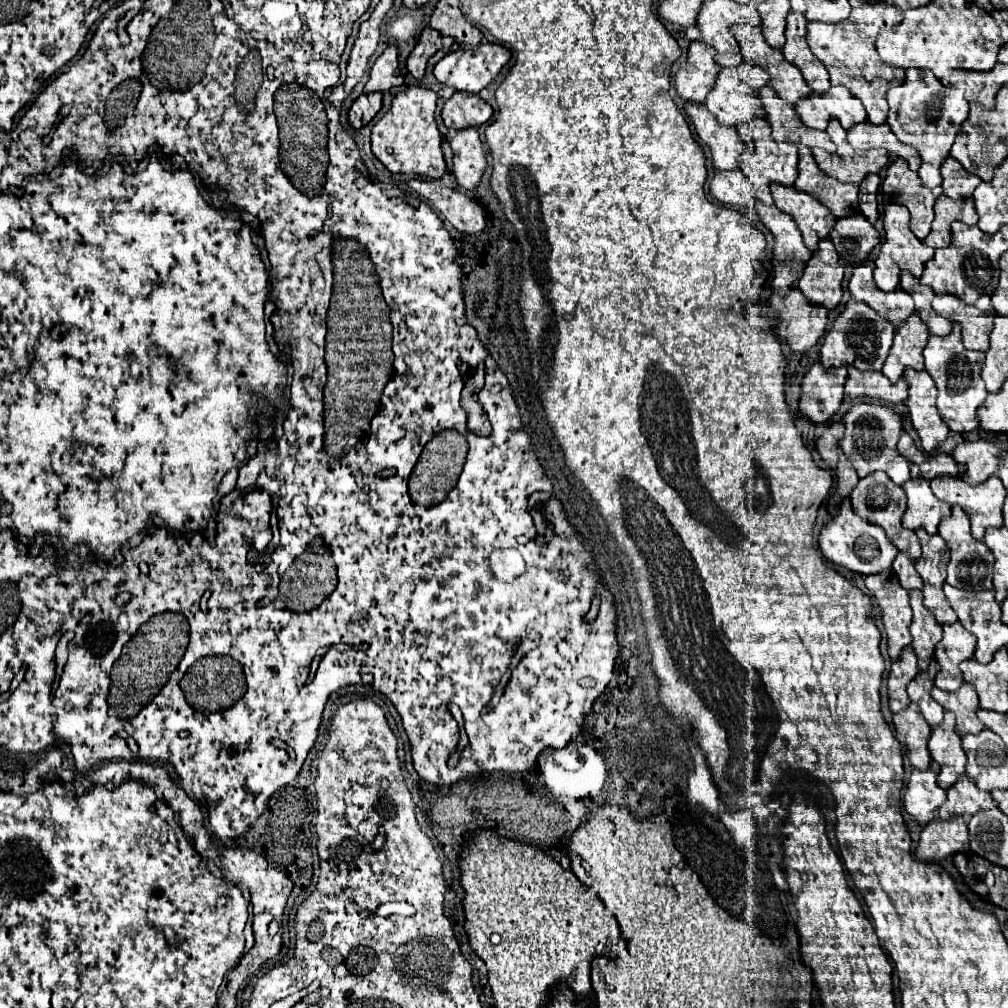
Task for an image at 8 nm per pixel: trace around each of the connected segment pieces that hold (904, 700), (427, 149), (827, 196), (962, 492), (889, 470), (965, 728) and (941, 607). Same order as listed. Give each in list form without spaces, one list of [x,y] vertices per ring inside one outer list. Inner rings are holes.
[[[910,646],[902,650],[902,656],[898,662],[892,664],[890,676],[888,676],[888,696],[890,696],[890,710],[900,712],[910,704],[910,698],[906,694],[908,682],[918,674],[918,664],[916,664],[916,654]]]
[[[408,88],[392,100],[392,108],[372,126],[372,152],[390,170],[402,174],[416,174],[428,178],[442,178],[446,164],[442,158],[436,120],[436,94],[428,88]]]
[[[798,174],[794,184],[796,190],[812,194],[818,202],[822,202],[836,218],[846,218],[850,214],[858,214],[858,186],[838,182],[826,174]]]
[[[940,476],[934,478],[930,486],[938,500],[962,506],[972,522],[972,534],[976,540],[982,540],[988,526],[1002,526],[1002,504],[1006,498],[1006,488],[1002,482],[998,482],[998,478],[990,478],[978,486],[968,486],[960,478]]]
[[[856,404],[844,416],[844,426],[846,426],[846,434],[840,440],[840,448],[846,454],[846,458],[852,462],[860,478],[876,470],[882,470],[896,486],[902,486],[906,480],[910,480],[910,462],[896,452],[896,444],[902,432],[902,420],[894,414],[892,408],[874,406],[874,404]],[[876,454],[880,454],[880,460],[872,460],[876,458]]]
[[[962,684],[962,688],[952,694],[942,692],[940,688],[932,688],[932,696],[936,702],[942,704],[944,710],[950,710],[956,714],[958,736],[980,734],[984,730],[982,722],[976,718],[976,710],[980,708],[980,704],[978,704],[978,694],[974,686]]]
[[[916,530],[916,536],[920,538],[922,556],[916,562],[916,570],[924,580],[924,606],[934,614],[938,624],[950,624],[956,622],[958,616],[946,602],[946,596],[942,592],[944,580],[946,580],[946,564],[948,564],[948,550],[944,540],[936,534],[930,536],[926,530]]]

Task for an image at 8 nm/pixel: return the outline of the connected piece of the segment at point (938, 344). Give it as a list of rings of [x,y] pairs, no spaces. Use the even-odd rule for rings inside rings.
[[[954,324],[952,332],[944,338],[930,336],[924,348],[926,372],[932,376],[938,388],[938,412],[952,432],[964,434],[964,432],[974,432],[978,428],[976,408],[986,400],[986,394],[988,394],[980,378],[982,358],[984,358],[984,352],[974,352],[964,348],[958,324]],[[964,378],[972,378],[972,380],[964,380]]]

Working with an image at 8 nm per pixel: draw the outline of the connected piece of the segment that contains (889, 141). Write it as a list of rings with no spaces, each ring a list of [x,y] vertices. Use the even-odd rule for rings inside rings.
[[[862,122],[848,130],[848,144],[854,150],[868,150],[868,148],[884,148],[890,154],[904,158],[910,164],[910,170],[920,168],[920,154],[912,148],[902,144],[890,130],[888,124],[874,126],[870,122]]]

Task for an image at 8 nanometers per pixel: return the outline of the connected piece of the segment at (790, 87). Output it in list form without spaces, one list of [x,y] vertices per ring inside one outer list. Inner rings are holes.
[[[784,62],[784,68],[778,70],[778,76],[772,76],[772,78],[770,78],[768,86],[770,86],[780,98],[784,98],[784,100],[790,102],[790,104],[798,104],[800,100],[806,100],[806,98],[812,94],[810,86],[808,86],[806,80],[802,78],[802,72],[800,72],[796,66],[788,64],[788,62]]]

